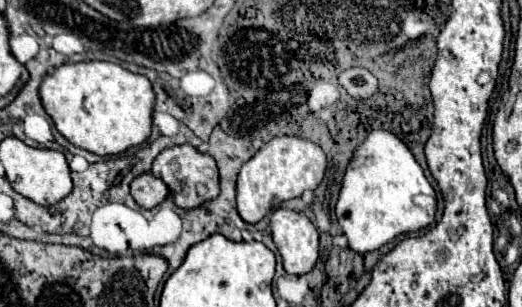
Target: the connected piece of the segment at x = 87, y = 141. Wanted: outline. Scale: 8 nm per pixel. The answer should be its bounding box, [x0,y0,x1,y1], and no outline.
[38,62,154,156]

